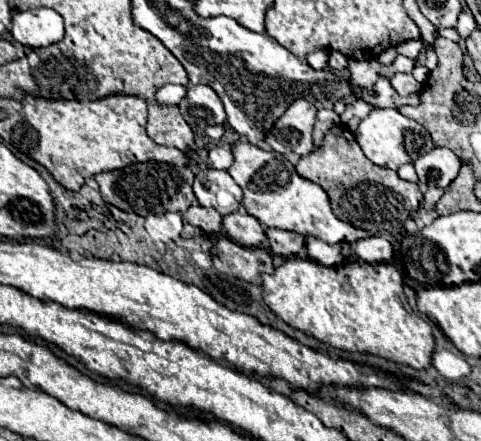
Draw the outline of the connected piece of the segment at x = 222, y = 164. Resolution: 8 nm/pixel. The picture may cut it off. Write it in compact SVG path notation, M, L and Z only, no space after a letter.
M221 146L209 150L209 160L211 160L213 168L217 168L217 170L229 170L233 166L233 154L231 154L231 150L221 148Z

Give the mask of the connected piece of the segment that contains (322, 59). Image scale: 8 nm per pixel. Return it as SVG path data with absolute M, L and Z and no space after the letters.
M321 50L311 52L311 54L307 56L307 64L309 64L311 68L315 68L315 70L323 70L323 68L327 66L327 56L325 56L325 52L321 52Z

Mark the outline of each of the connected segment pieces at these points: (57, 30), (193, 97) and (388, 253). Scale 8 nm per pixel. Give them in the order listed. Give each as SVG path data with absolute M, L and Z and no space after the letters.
M35 8L13 14L13 38L29 48L43 48L63 38L63 18L51 8Z
M205 84L189 86L187 96L179 102L179 110L193 130L203 130L225 122L225 108L219 96Z
M371 236L365 240L359 240L355 246L355 254L359 260L375 264L375 262L389 262L393 256L393 246L389 240L381 236Z

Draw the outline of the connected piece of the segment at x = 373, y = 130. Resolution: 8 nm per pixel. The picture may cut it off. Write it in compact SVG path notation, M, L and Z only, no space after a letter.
M375 108L367 118L361 120L359 128L355 130L355 140L359 142L363 154L377 166L385 166L397 170L399 166L413 162L419 152L425 148L425 154L433 150L433 142L429 132L417 124L415 120L403 116L397 108Z

